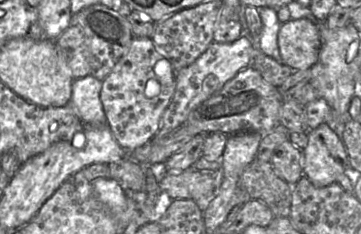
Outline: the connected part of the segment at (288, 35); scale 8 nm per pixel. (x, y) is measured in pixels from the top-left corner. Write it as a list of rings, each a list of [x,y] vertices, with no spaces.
[[[307,18],[283,22],[278,32],[278,47],[284,63],[291,69],[310,69],[321,47],[319,24]]]

